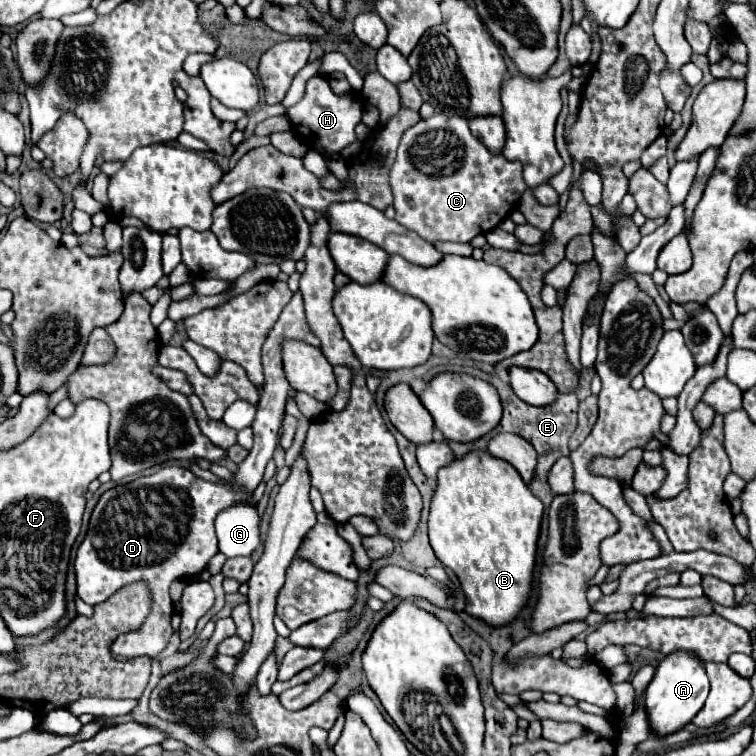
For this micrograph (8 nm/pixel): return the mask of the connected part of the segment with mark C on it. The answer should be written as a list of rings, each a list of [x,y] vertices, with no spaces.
[[[436,113],[430,119],[420,119],[414,127],[406,129],[398,147],[398,157],[390,171],[390,187],[394,193],[396,221],[430,243],[468,243],[480,233],[488,233],[516,209],[518,199],[526,189],[522,181],[522,163],[506,161],[502,155],[492,155],[486,145],[470,133],[466,119],[448,117],[444,113]]]

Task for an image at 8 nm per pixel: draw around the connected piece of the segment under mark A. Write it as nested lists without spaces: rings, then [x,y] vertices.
[[[678,649],[678,653],[666,655],[664,661],[656,667],[656,675],[646,689],[646,711],[652,731],[660,737],[680,731],[702,709],[708,697],[708,689],[710,681],[700,657],[694,657],[694,653],[686,653],[686,649]]]

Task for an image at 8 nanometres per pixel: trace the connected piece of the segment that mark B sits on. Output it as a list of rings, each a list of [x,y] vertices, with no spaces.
[[[472,451],[464,459],[456,459],[448,467],[438,471],[438,487],[432,497],[428,515],[428,535],[436,557],[444,567],[450,567],[460,581],[466,597],[466,613],[482,619],[490,627],[512,623],[520,611],[528,605],[532,595],[532,579],[538,551],[540,523],[544,505],[532,495],[518,471],[490,453]]]

